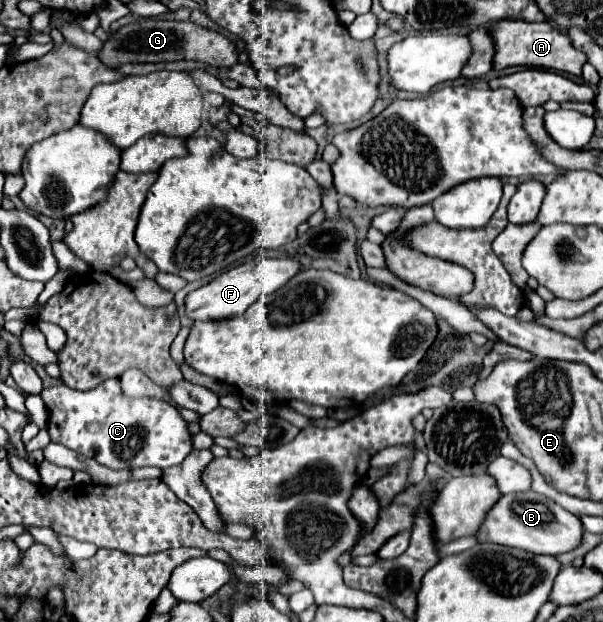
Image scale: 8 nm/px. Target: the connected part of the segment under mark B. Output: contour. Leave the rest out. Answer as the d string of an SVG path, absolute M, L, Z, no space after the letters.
M527 490L519 494L501 496L499 502L489 510L485 522L481 524L477 532L477 538L479 542L495 542L495 544L511 546L511 548L521 548L533 554L559 556L563 552L577 548L583 540L583 532L585 530L579 516L561 508L551 498L545 498L543 494L537 494L533 490Z

